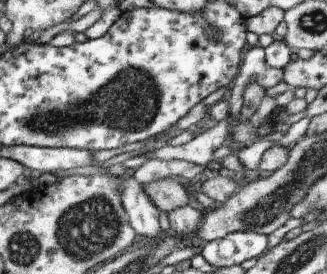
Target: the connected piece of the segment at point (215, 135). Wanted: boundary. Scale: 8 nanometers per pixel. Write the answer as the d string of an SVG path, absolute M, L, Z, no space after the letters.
M227 116L225 119L215 123L215 126L201 133L197 138L182 145L172 147L163 144L161 148L149 148L152 150L142 156L131 158L123 162L123 168L126 174L131 174L142 165L147 159L159 159L162 161L182 160L205 167L211 159L211 153L215 148L220 147L223 140L230 135L230 126L234 123L234 118Z

